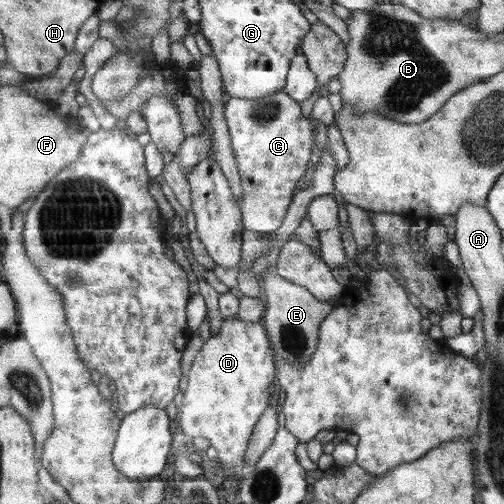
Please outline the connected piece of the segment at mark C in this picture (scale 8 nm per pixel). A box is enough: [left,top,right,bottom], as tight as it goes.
[223,90,314,235]

